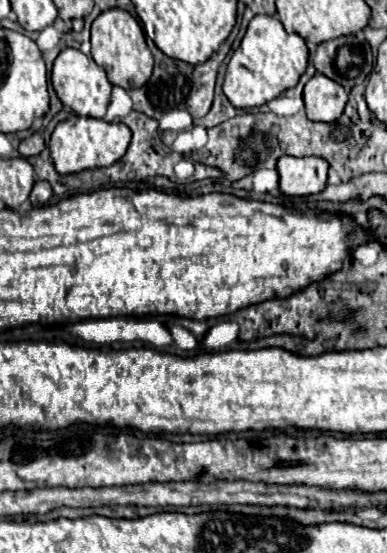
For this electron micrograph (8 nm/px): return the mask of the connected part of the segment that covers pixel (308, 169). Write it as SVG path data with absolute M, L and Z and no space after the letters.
M282 155L278 159L280 191L290 197L304 197L320 193L326 185L328 163L320 157L290 157Z

